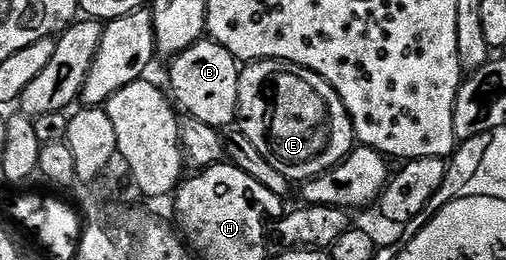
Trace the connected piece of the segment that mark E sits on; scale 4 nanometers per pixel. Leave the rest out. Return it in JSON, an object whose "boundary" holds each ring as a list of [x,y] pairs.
{"boundary":[[[259,59],[257,61],[250,61],[239,70],[238,118],[236,120],[236,127],[237,130],[244,133],[244,137],[248,137],[248,141],[252,141],[252,145],[256,145],[256,150],[264,156],[264,161],[268,161],[268,165],[272,165],[272,169],[276,169],[276,173],[280,173],[284,178],[291,181],[314,179],[317,175],[322,175],[325,171],[332,170],[338,163],[343,163],[356,146],[354,126],[350,120],[350,114],[344,105],[344,101],[340,101],[336,89],[332,89],[332,85],[328,85],[328,81],[324,81],[324,77],[320,77],[314,71],[309,71],[307,67],[301,67],[295,63],[286,63],[283,59]]]}

